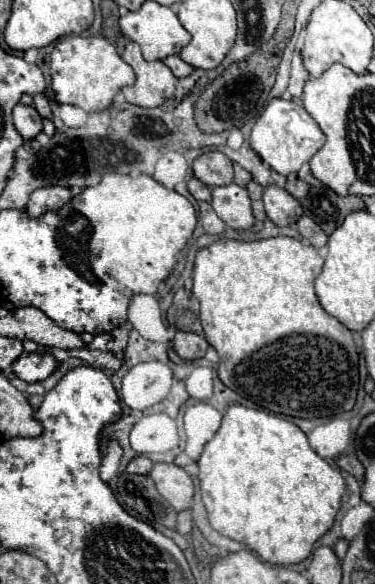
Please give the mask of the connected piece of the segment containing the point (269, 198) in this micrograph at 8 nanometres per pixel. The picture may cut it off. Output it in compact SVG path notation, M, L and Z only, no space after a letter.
M268 185L268 187L264 187L262 201L264 201L266 215L268 215L278 227L290 225L290 223L294 221L294 215L296 215L296 219L302 215L302 205L300 205L300 201L294 199L286 189L280 189L278 185Z

